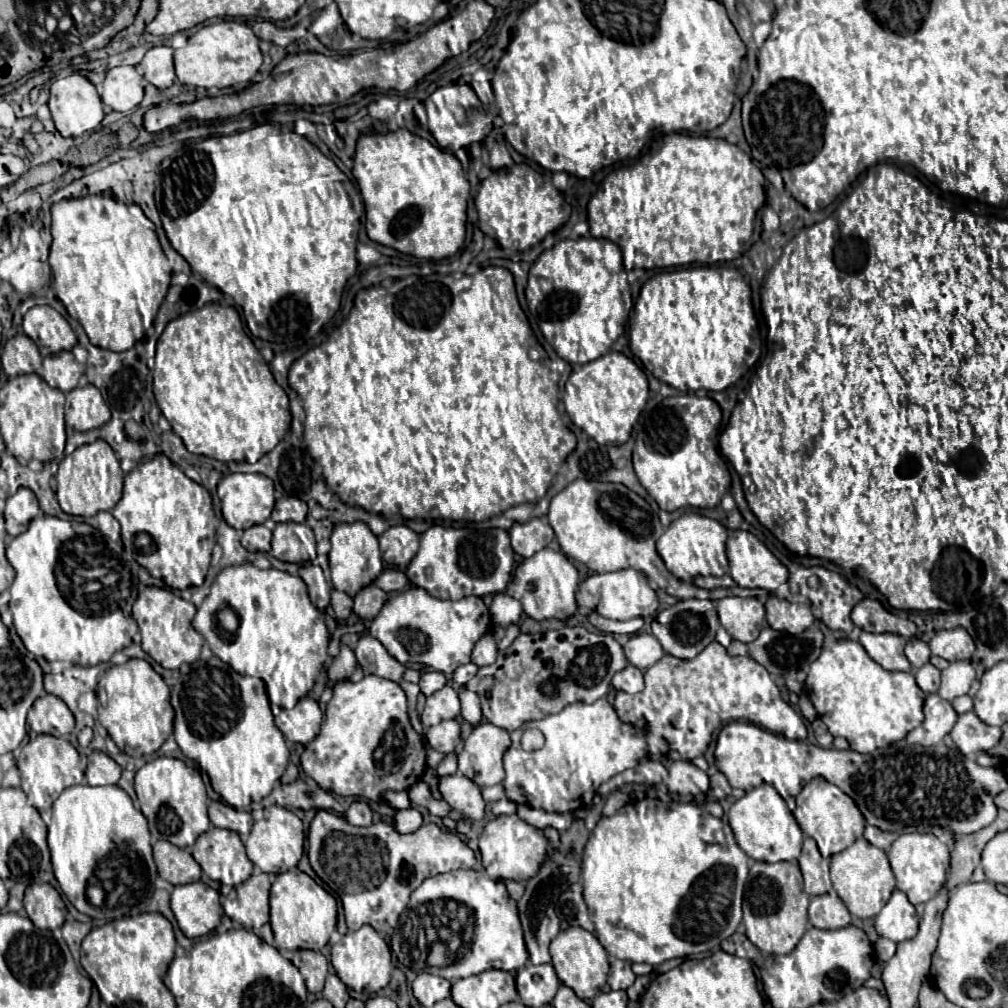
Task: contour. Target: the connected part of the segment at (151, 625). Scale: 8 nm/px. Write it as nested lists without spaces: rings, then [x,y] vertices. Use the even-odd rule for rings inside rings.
[[[147,586],[133,604],[133,618],[143,638],[143,650],[163,668],[171,668],[171,670],[179,668],[185,662],[187,664],[195,662],[199,658],[201,646],[205,644],[205,638],[191,626],[193,616],[195,616],[195,606],[175,596],[167,588]]]

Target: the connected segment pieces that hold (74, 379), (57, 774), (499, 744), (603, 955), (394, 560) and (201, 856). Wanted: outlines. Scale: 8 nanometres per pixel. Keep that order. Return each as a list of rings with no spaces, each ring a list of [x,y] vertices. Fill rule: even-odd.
[[[65,350],[59,354],[47,356],[43,360],[43,380],[63,392],[69,392],[71,388],[75,388],[83,372],[85,372],[85,364],[77,362],[75,356]]]
[[[39,734],[35,740],[29,740],[27,746],[21,750],[17,758],[17,766],[21,772],[21,788],[27,794],[27,800],[31,806],[35,806],[39,812],[49,810],[51,804],[57,800],[57,796],[75,784],[83,782],[83,770],[79,768],[79,752],[65,740],[55,738],[49,734]]]
[[[489,722],[475,726],[459,754],[459,772],[473,780],[479,788],[501,784],[505,778],[503,752],[509,744],[511,740],[507,730]]]
[[[567,928],[561,930],[555,940],[551,942],[551,958],[553,958],[553,968],[559,976],[559,980],[569,986],[579,998],[583,1000],[591,1000],[595,998],[601,988],[607,982],[607,974],[609,974],[609,962],[607,962],[607,952],[605,948],[599,944],[599,940],[583,930],[583,928]]]
[[[391,526],[379,536],[383,560],[399,570],[405,570],[419,548],[419,534],[407,526]]]
[[[211,826],[191,846],[191,854],[201,870],[227,886],[239,886],[253,874],[253,864],[237,832]]]

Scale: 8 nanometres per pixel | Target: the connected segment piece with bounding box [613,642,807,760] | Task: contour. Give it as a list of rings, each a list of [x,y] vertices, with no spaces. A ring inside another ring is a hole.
[[[711,642],[703,652],[699,652],[691,660],[679,660],[675,656],[663,656],[655,666],[647,668],[645,672],[645,690],[639,694],[627,694],[627,692],[617,692],[613,708],[617,710],[619,718],[623,722],[631,722],[637,728],[647,728],[647,742],[649,748],[655,752],[661,748],[661,740],[669,744],[669,748],[677,750],[683,760],[693,760],[695,756],[701,756],[709,742],[711,736],[717,728],[725,726],[725,720],[743,720],[757,724],[761,728],[767,728],[775,734],[783,734],[789,740],[805,740],[807,738],[807,728],[801,720],[801,716],[781,700],[779,688],[771,680],[769,672],[751,660],[749,656],[729,656],[727,650],[719,642]]]

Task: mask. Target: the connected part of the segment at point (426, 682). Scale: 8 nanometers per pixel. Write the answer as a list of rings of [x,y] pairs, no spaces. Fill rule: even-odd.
[[[425,672],[421,674],[421,680],[419,680],[419,688],[425,696],[431,696],[433,692],[437,692],[439,688],[445,686],[445,676],[441,672]]]

